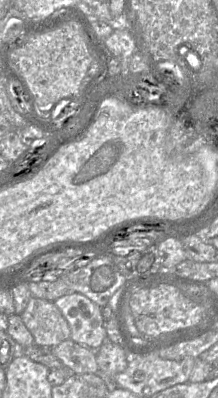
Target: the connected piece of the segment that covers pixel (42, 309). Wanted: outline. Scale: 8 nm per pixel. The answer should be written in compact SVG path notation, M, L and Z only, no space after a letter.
M32 296L21 318L39 346L53 348L70 339L70 327L54 302Z

